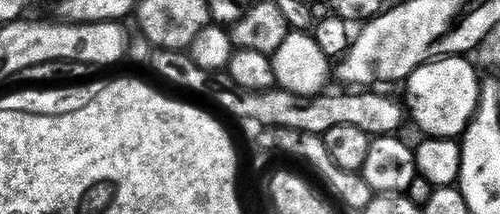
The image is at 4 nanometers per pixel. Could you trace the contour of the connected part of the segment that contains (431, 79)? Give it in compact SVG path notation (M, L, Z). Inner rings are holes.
M450 55L447 59L438 59L422 65L406 81L408 87L408 101L406 111L418 126L424 130L423 134L438 139L456 139L463 136L464 130L474 116L476 107L480 103L480 85L482 75L476 72L476 67L471 63L471 58ZM436 87L450 87L450 99L454 99L452 107L446 107L446 93L436 93Z

